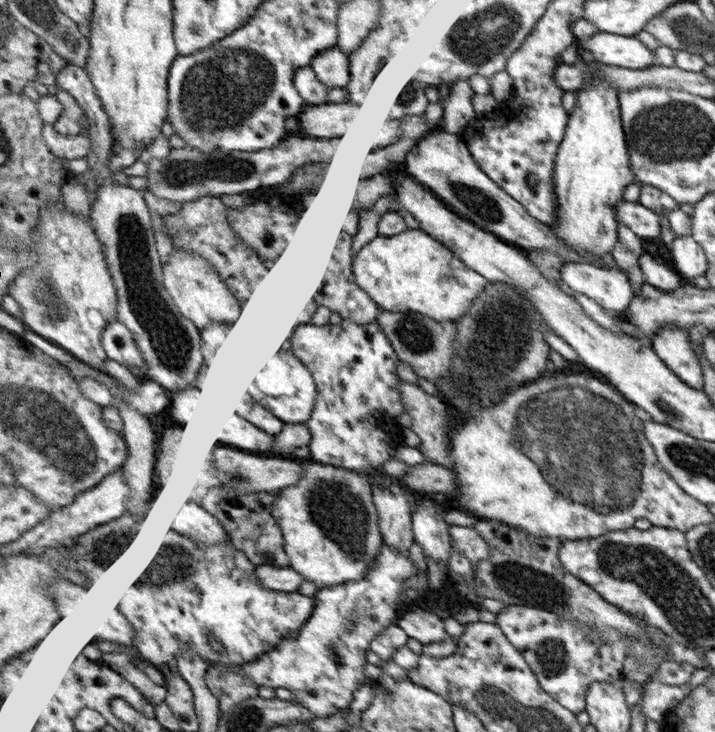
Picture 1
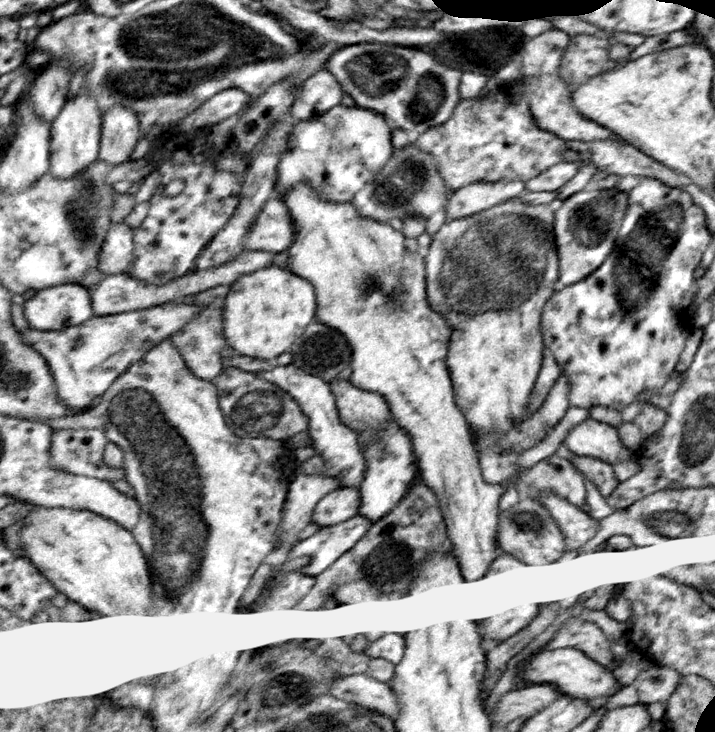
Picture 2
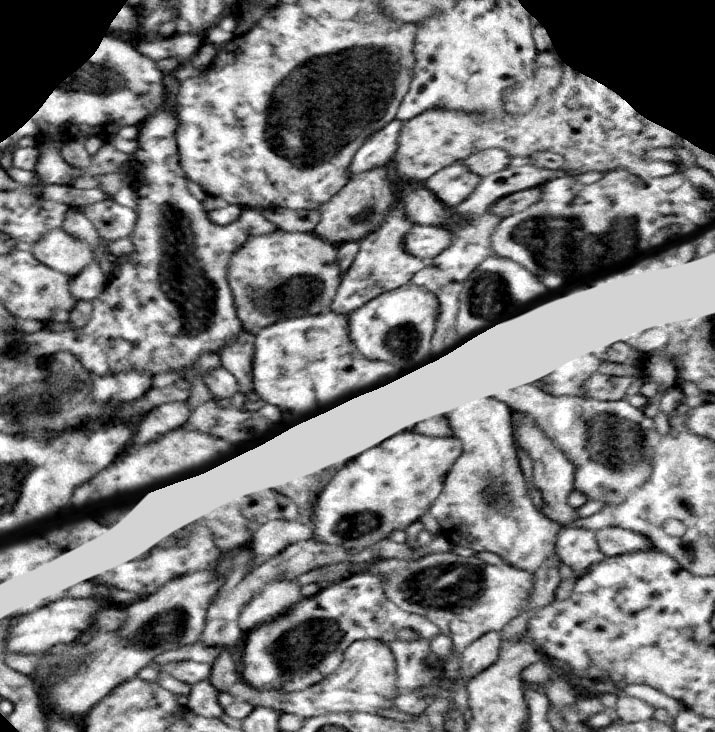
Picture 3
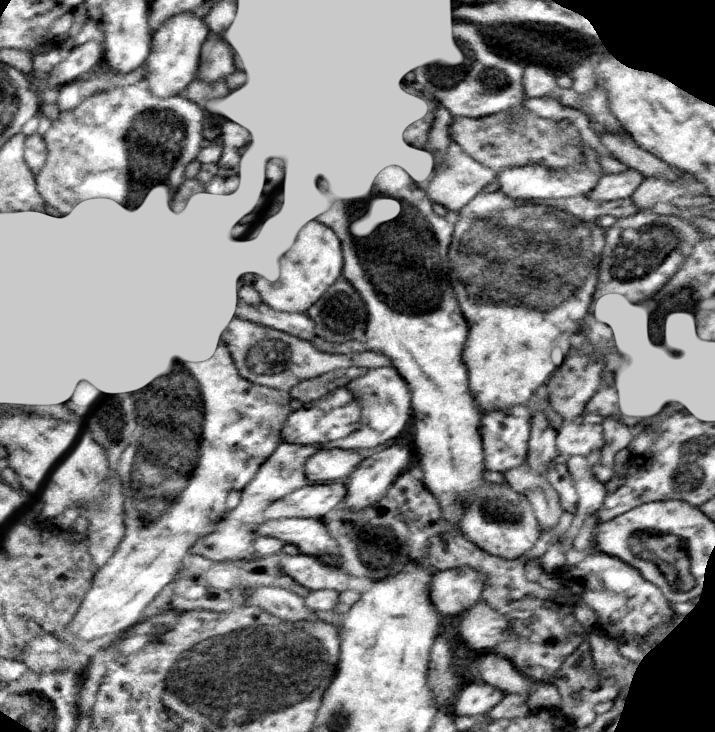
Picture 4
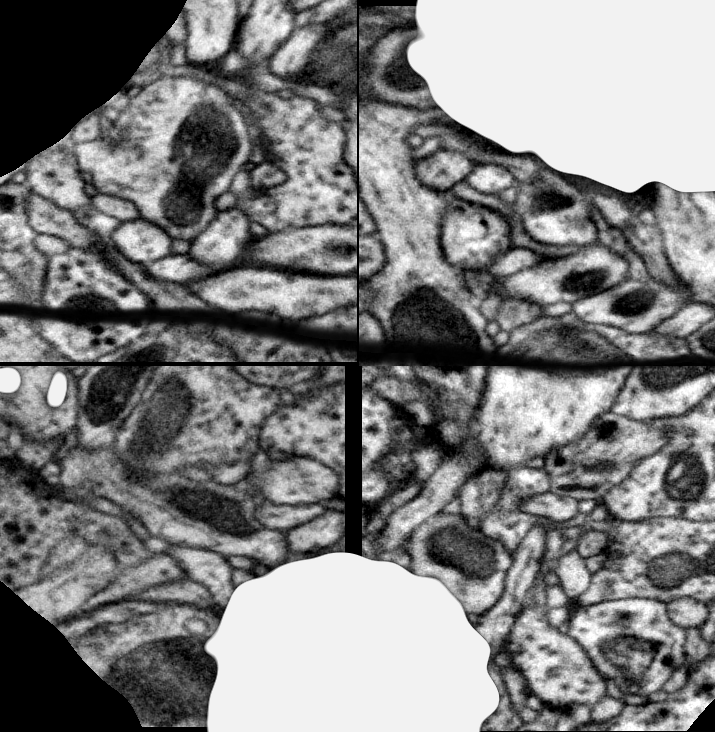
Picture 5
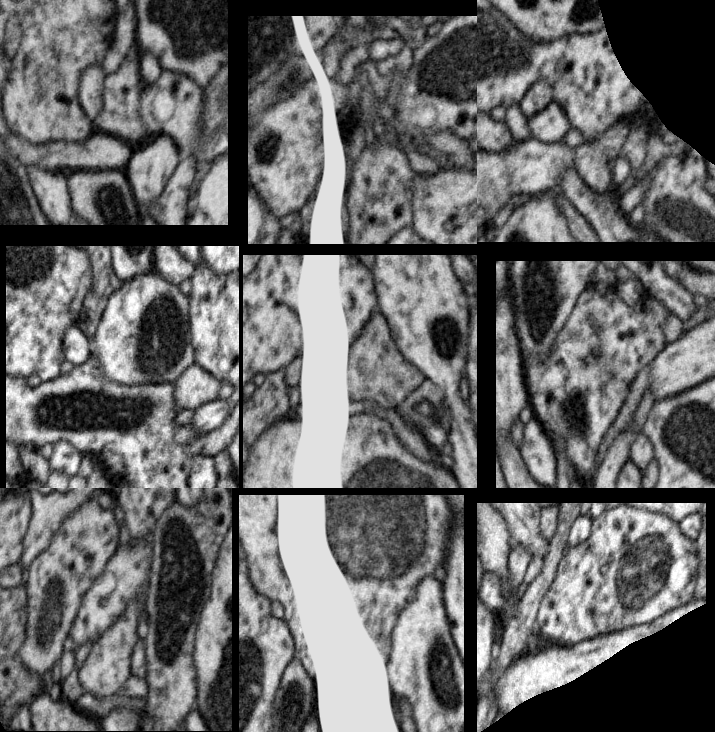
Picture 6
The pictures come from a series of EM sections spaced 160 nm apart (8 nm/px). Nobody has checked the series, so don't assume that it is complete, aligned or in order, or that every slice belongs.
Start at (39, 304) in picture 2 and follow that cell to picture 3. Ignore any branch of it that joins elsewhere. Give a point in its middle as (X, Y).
(577, 550)

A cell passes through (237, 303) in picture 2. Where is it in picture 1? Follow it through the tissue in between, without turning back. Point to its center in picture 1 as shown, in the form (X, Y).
(412, 271)

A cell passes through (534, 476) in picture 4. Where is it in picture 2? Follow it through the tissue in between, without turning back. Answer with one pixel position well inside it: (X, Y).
(578, 526)

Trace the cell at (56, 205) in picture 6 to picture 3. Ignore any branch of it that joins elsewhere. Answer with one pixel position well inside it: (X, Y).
(377, 151)

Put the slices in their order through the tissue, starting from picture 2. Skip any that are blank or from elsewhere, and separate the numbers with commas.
2, 4, 5, 1, 6, 3

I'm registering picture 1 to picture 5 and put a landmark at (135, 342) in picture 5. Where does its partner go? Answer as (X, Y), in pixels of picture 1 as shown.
(226, 150)

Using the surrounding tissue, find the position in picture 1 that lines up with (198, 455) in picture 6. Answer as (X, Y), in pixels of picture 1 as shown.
(459, 534)

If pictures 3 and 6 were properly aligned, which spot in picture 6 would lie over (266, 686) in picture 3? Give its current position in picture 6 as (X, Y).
(603, 471)

